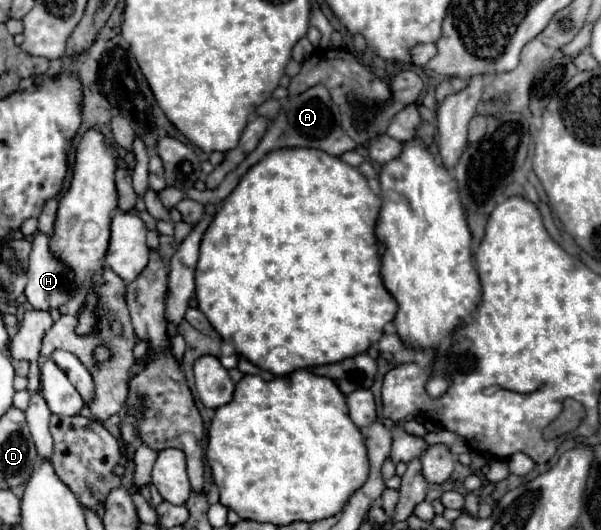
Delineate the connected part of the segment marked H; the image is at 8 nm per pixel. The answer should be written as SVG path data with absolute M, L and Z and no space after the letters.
M36 233L32 237L30 251L30 267L28 267L28 285L26 299L34 309L58 309L66 301L70 301L70 293L74 293L72 269L64 265L60 259L52 257L48 247L48 235Z

